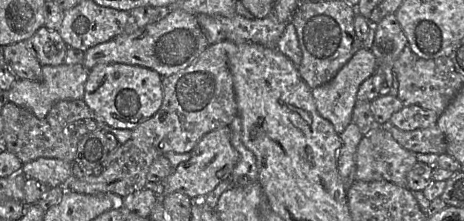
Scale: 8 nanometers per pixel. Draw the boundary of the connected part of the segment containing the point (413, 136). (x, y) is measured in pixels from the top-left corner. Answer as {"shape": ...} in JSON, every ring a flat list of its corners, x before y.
{"shape":[[392,125,381,126,389,130,398,144,413,153,437,155,446,153,446,139,437,125,412,131,404,131]]}

